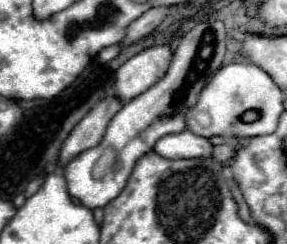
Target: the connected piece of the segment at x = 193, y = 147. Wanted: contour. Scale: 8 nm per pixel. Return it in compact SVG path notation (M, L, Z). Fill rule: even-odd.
M190 131L162 137L154 151L166 159L206 159L214 155L214 145L206 137L194 137Z

